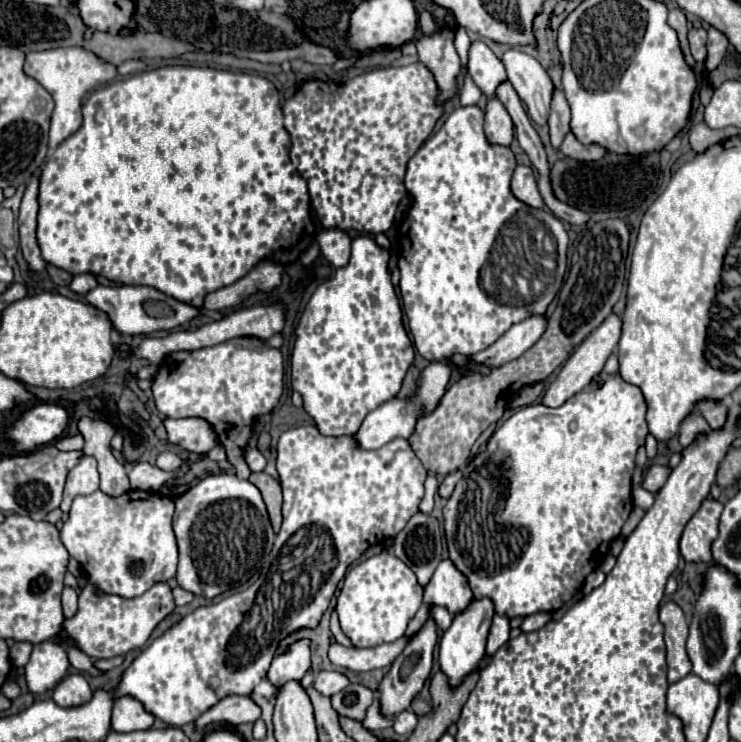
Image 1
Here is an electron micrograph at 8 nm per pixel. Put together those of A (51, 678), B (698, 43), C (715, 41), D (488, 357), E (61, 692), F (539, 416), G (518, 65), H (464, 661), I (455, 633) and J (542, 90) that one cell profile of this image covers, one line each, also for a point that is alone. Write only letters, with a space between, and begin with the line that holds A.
A
B
C
D
E
F
G J
H I

